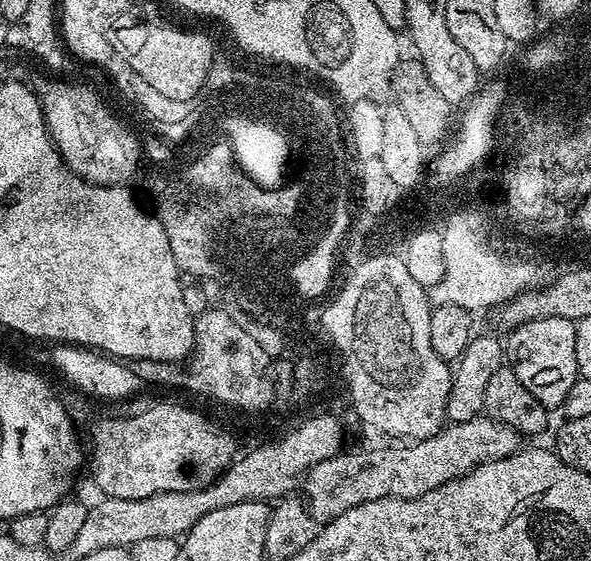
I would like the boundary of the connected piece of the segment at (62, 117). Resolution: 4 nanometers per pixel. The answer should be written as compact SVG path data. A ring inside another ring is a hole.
M41 78L37 86L35 85L35 93L45 117L45 127L49 130L49 136L72 174L76 174L92 186L120 186L117 178L129 178L129 174L137 170L137 146L133 146L136 138L125 138L127 130L121 130L121 125L117 126L121 118L109 111L110 103L104 97L97 102L101 94L96 89L80 86L77 82L52 82L49 78Z

